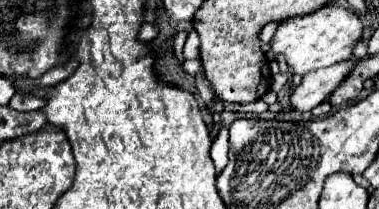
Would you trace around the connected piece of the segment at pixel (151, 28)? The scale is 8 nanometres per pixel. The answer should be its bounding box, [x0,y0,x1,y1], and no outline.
[137,22,159,42]

